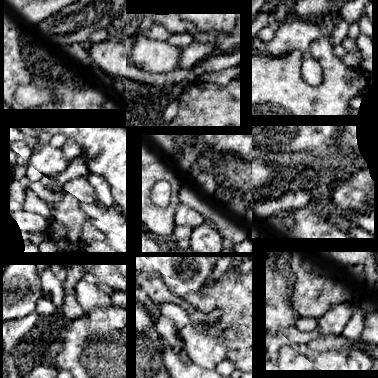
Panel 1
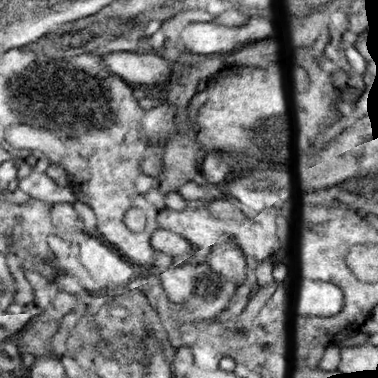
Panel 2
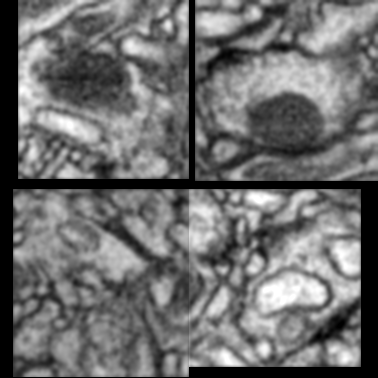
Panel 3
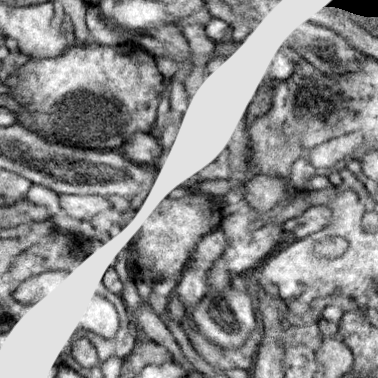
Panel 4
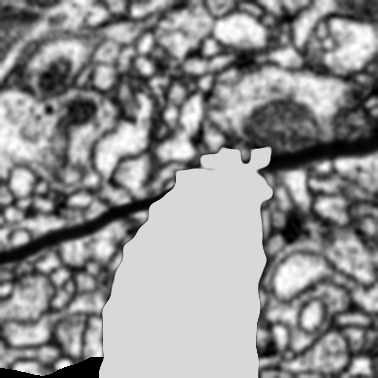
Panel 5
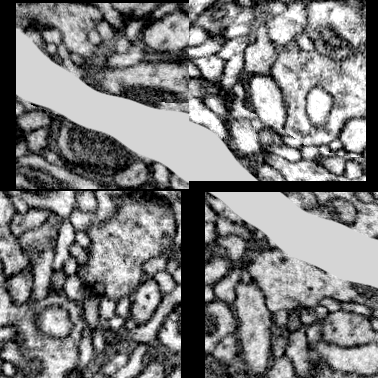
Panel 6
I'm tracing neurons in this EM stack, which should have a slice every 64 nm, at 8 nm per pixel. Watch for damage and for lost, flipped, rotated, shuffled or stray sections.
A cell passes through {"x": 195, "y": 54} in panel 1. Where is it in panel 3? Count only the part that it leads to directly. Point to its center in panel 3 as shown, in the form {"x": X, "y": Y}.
{"x": 253, "y": 13}

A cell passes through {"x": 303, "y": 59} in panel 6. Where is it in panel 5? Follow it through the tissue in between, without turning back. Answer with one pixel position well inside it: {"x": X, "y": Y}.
{"x": 19, "y": 131}

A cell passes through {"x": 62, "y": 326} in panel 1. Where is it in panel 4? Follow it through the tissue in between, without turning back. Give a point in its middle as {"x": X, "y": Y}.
{"x": 297, "y": 363}

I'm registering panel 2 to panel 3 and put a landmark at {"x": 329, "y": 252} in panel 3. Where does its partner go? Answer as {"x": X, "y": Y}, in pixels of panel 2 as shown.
{"x": 345, "y": 258}

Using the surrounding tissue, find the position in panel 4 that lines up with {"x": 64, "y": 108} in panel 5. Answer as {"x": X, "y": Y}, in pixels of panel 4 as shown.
{"x": 325, "y": 92}

